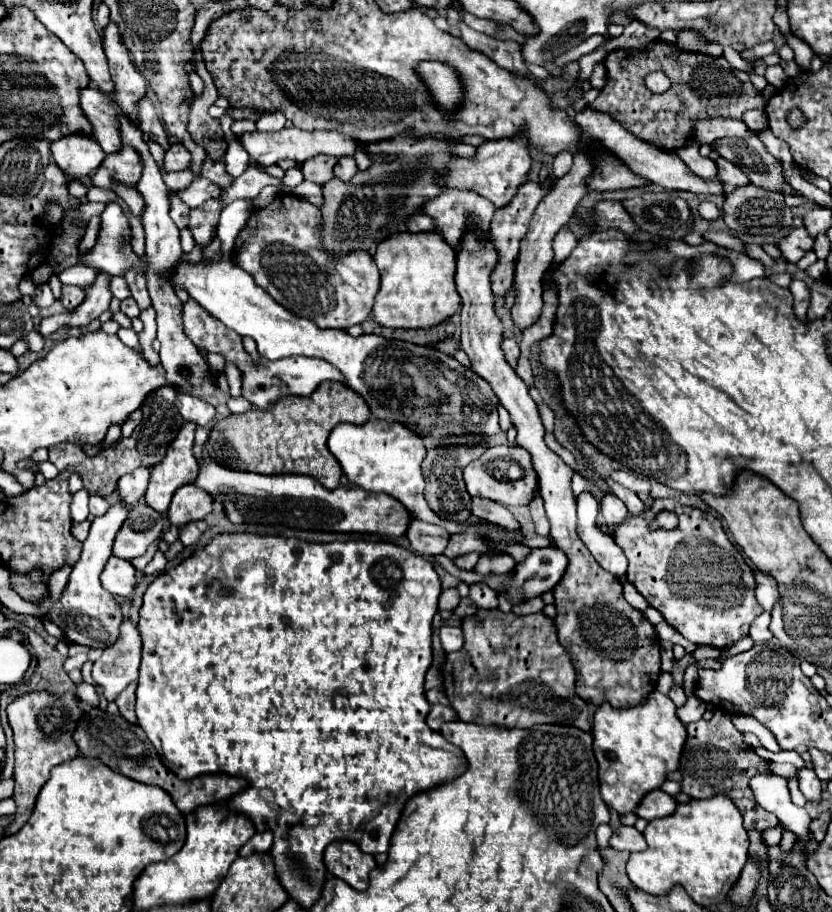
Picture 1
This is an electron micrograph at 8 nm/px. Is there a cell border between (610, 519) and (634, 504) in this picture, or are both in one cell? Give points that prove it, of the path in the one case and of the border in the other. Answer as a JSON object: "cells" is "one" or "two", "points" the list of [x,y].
{"cells":"two","points":[[610,492],[613,492],[625,503],[630,516]]}

